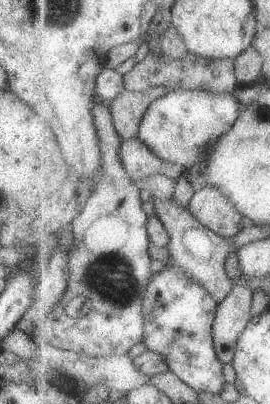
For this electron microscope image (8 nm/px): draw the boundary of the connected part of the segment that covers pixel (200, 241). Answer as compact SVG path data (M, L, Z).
M157 200L156 214L170 232L172 242L168 246L171 253L171 263L182 268L190 278L204 284L204 288L221 303L234 291L235 284L226 272L226 260L232 253L239 253L239 247L232 239L222 237L220 234L202 224L190 207L184 208L178 200Z

